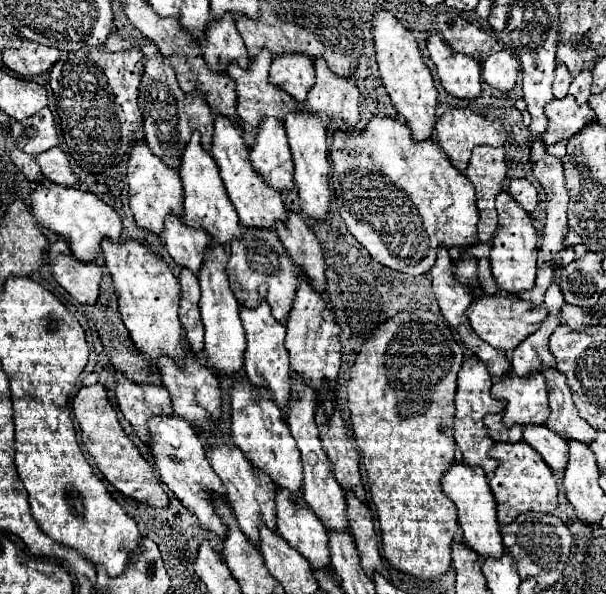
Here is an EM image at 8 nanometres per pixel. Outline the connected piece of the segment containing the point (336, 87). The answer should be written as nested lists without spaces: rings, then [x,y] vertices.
[[[315,59],[315,71],[317,81],[303,103],[303,111],[317,113],[325,119],[343,119],[349,127],[355,127],[359,123],[359,91],[355,81],[331,73],[325,59]]]

